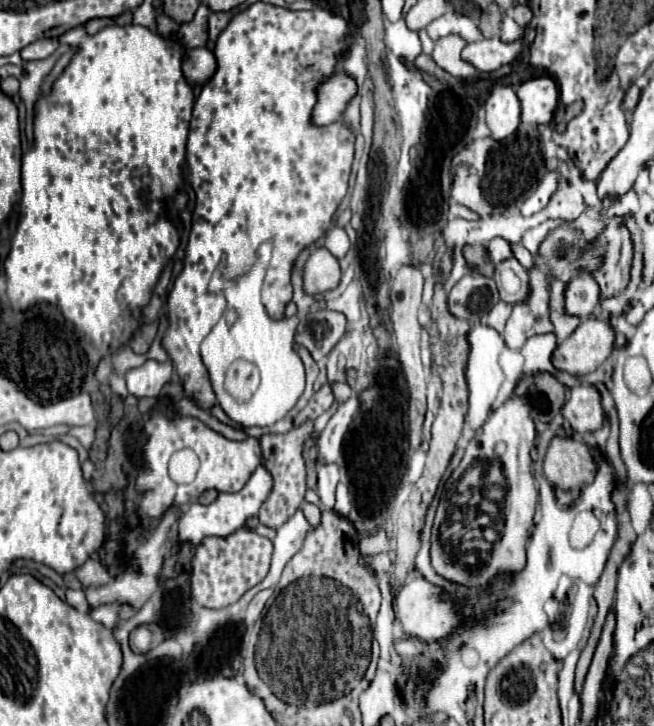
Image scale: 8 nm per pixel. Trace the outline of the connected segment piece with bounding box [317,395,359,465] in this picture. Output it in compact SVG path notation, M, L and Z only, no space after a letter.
M353 395L349 401L341 403L341 407L337 409L337 413L329 419L327 427L321 431L319 439L317 439L317 465L329 465L329 463L339 463L343 453L343 437L349 429L349 423L353 419L353 415L359 409L359 399L357 395Z

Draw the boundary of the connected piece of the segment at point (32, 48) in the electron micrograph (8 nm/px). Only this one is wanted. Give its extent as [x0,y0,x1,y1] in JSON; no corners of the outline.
[21,39,59,61]

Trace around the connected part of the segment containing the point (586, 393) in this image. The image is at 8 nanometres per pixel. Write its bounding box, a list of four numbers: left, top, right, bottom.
[561,385,605,433]

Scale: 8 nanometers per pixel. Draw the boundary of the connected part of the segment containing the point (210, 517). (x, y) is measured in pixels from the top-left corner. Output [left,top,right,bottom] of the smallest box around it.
[179,465,271,543]

